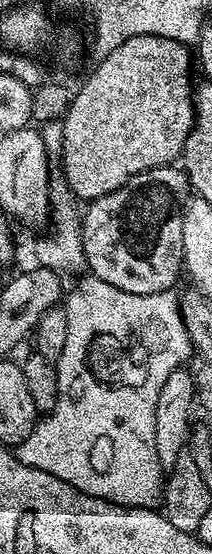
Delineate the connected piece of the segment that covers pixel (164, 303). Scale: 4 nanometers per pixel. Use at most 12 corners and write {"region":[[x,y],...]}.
{"region":[[85,276],[58,402],[16,453],[159,505],[156,400],[192,354],[174,290]]}

